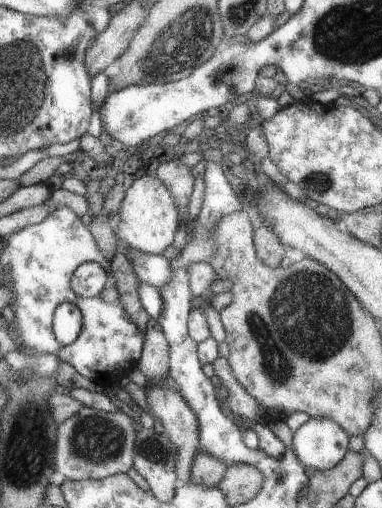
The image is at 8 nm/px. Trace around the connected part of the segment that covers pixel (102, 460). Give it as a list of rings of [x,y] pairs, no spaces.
[[[81,406],[73,417],[58,423],[55,437],[55,470],[69,481],[100,480],[110,475],[127,474],[133,467],[135,455],[135,420],[123,411],[107,412]]]

